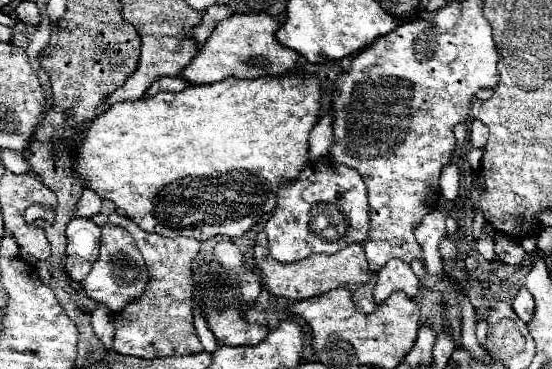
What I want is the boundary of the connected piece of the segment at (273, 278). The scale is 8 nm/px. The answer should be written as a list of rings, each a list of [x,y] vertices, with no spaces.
[[[259,232],[257,240],[255,240],[255,266],[263,270],[265,290],[269,290],[275,296],[283,296],[287,300],[305,300],[305,298],[321,296],[329,290],[343,286],[343,288],[351,290],[355,304],[363,312],[375,312],[375,308],[377,308],[377,302],[373,300],[373,284],[377,282],[377,274],[375,272],[371,274],[361,244],[349,244],[349,248],[343,248],[341,252],[337,252],[333,256],[317,254],[317,256],[309,256],[299,262],[283,264],[269,256],[267,236],[265,236],[265,232]]]

